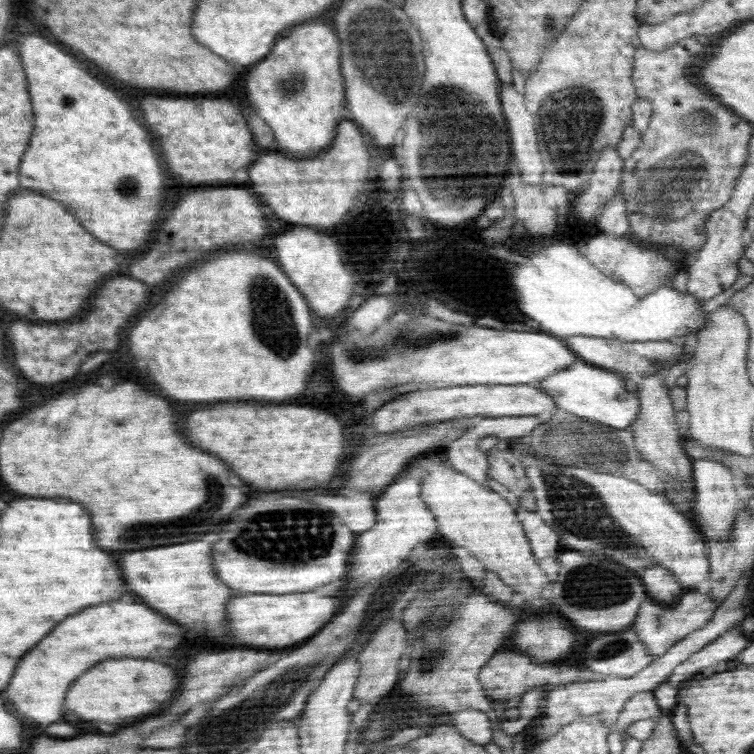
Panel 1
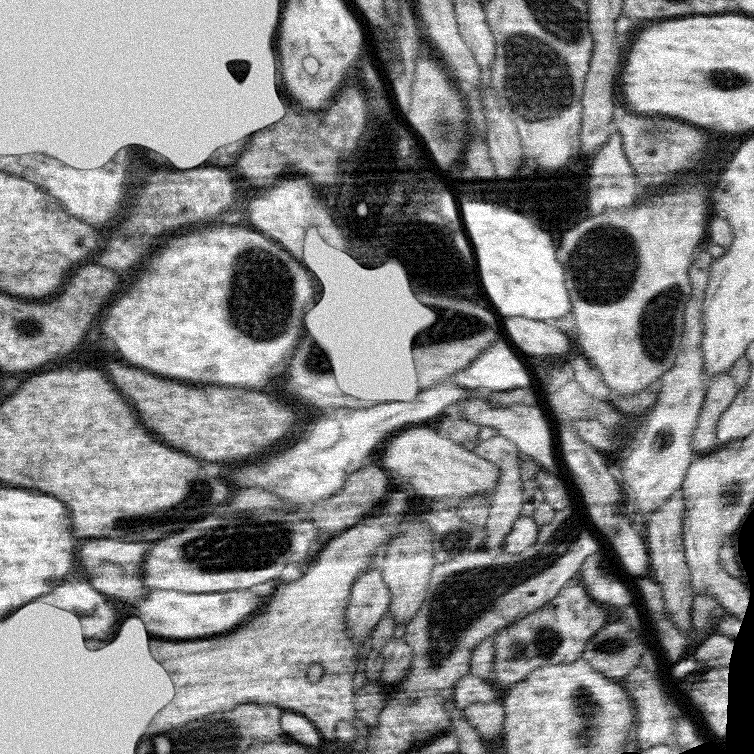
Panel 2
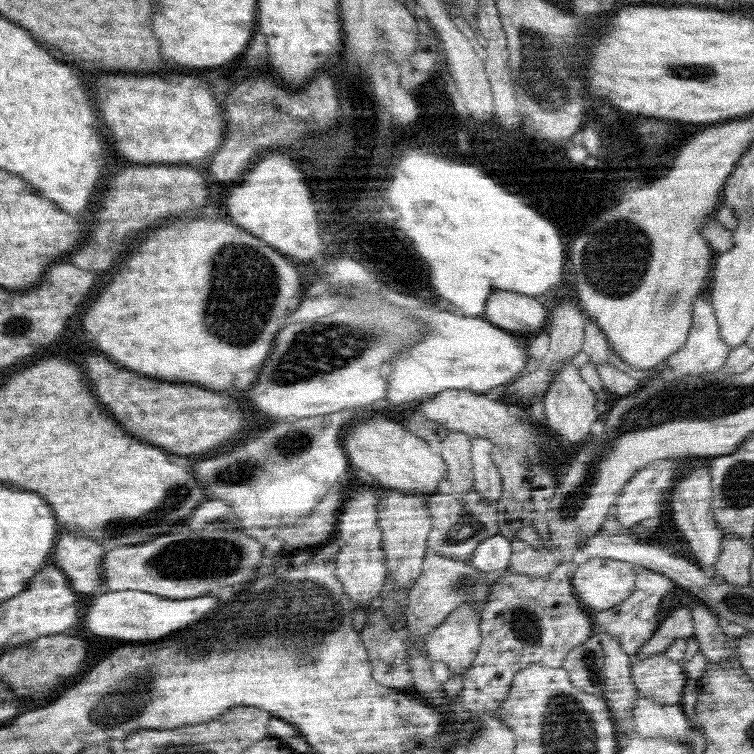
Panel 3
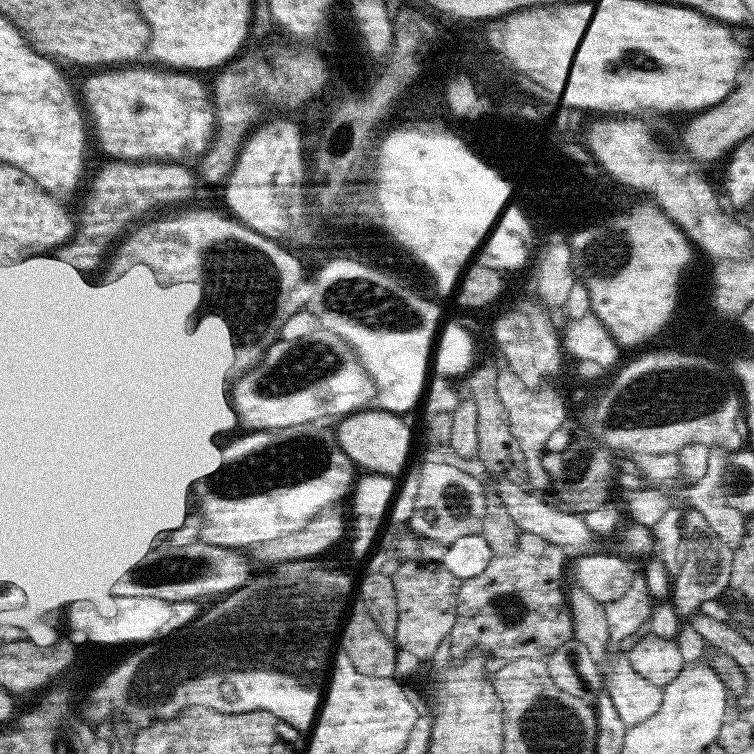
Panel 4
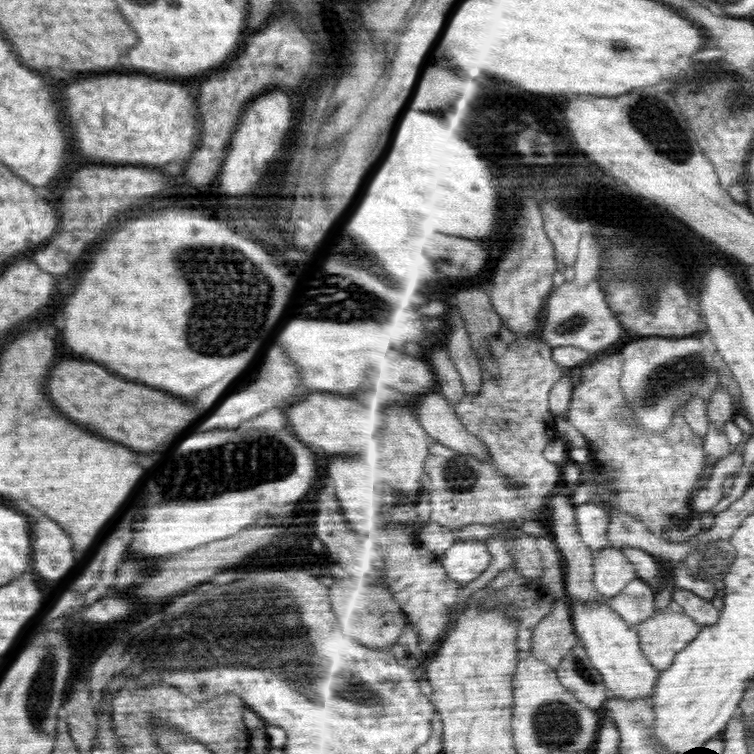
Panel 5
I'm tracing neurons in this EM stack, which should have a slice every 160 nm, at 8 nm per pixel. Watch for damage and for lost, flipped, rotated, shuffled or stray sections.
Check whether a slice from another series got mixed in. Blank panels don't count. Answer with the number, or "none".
none

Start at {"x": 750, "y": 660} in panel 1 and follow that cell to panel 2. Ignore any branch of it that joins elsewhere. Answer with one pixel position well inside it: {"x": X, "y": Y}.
{"x": 716, "y": 650}

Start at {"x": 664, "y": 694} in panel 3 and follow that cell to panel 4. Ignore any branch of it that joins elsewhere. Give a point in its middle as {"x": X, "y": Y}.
{"x": 658, "y": 659}

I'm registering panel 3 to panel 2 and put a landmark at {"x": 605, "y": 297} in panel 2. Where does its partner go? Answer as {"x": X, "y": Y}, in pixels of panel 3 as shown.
{"x": 616, "y": 291}

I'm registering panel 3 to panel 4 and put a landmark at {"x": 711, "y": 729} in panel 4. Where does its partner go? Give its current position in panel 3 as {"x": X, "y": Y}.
{"x": 716, "y": 731}

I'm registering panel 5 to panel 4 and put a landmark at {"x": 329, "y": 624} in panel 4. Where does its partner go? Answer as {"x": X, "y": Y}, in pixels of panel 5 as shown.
{"x": 302, "y": 618}

